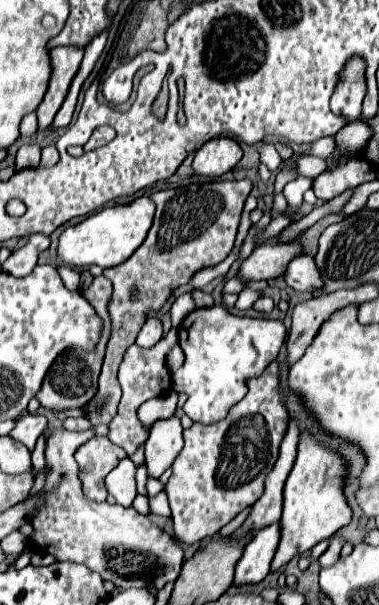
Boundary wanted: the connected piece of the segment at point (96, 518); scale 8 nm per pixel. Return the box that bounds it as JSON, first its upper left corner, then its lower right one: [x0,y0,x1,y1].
[29,427,183,589]

